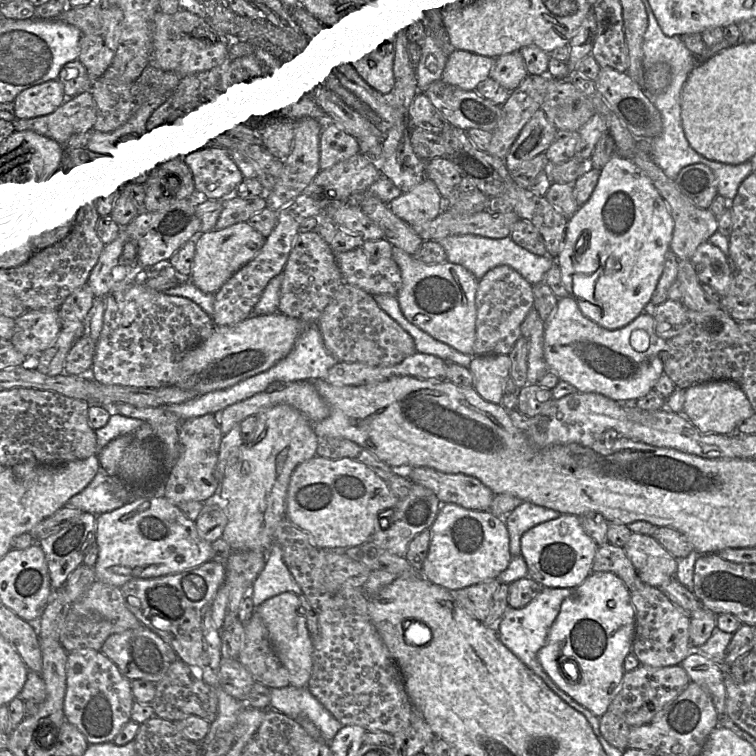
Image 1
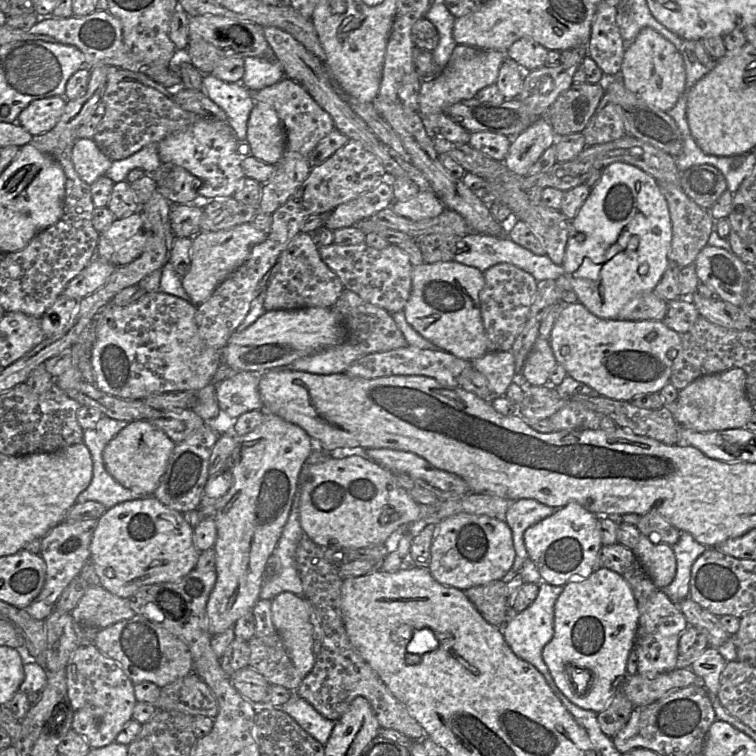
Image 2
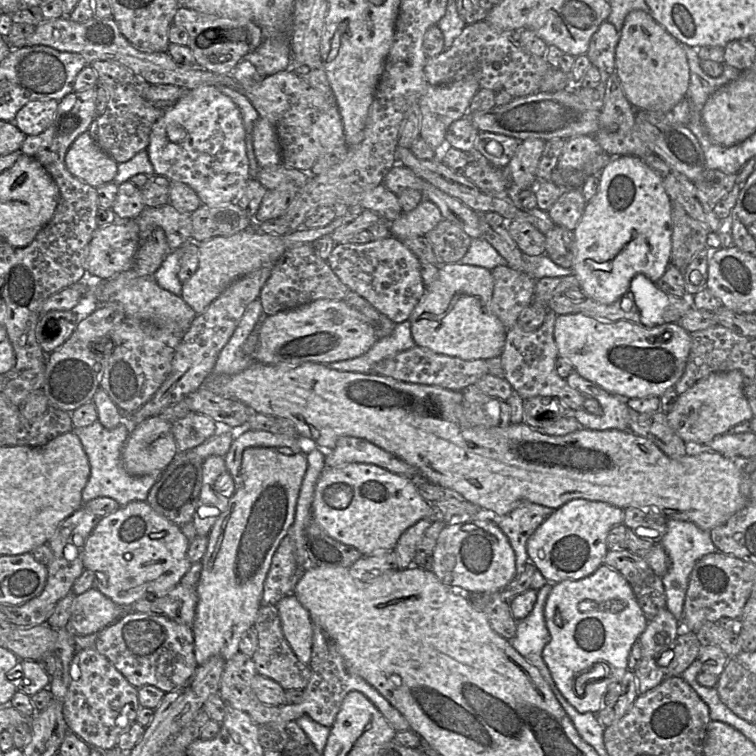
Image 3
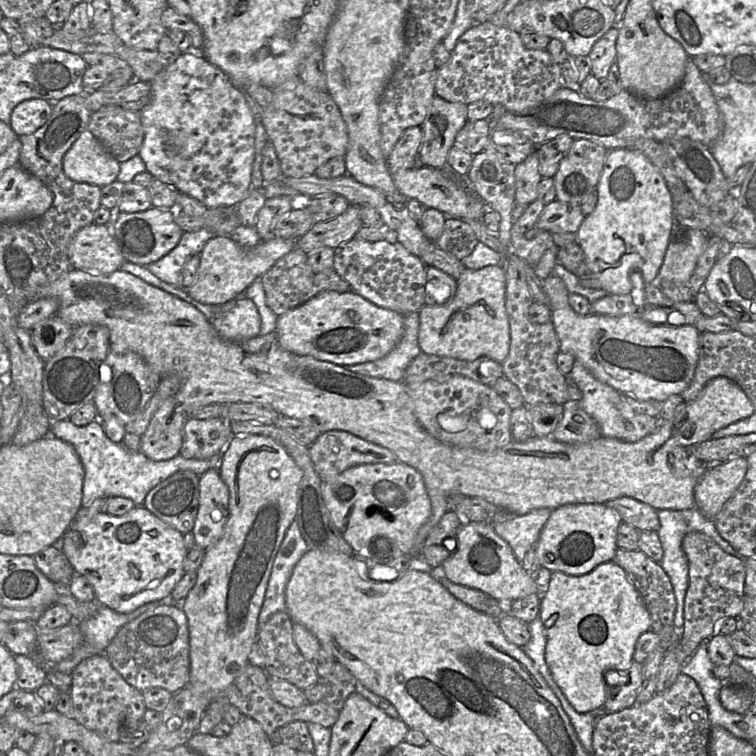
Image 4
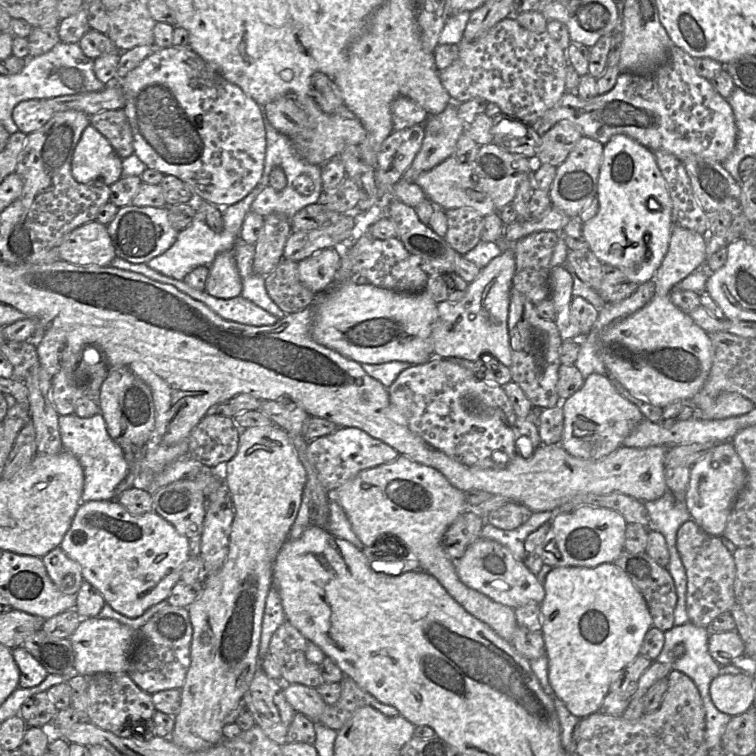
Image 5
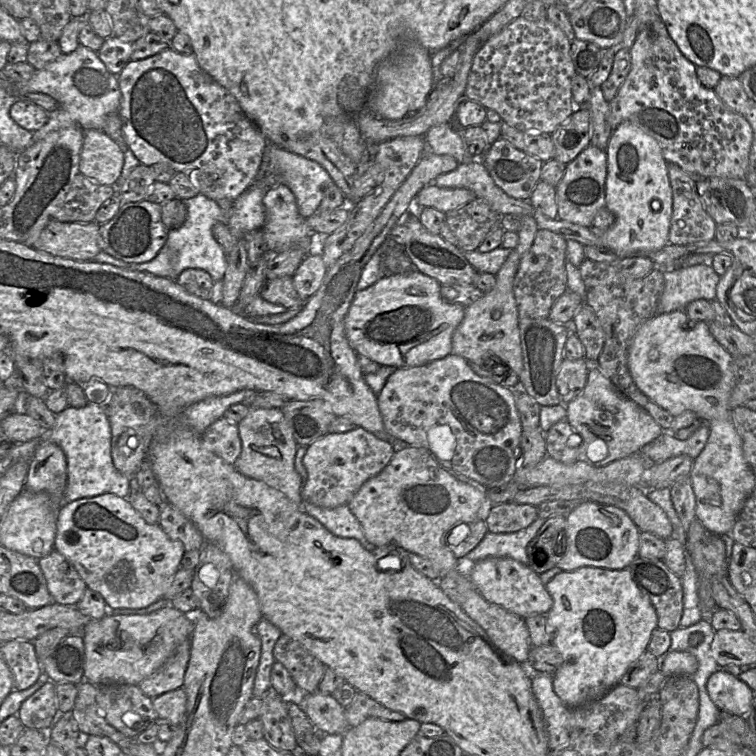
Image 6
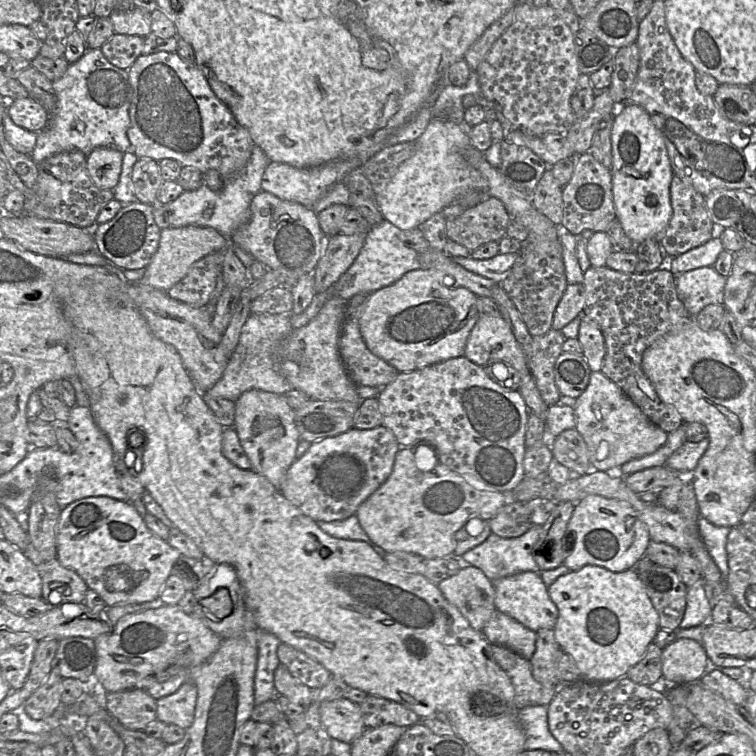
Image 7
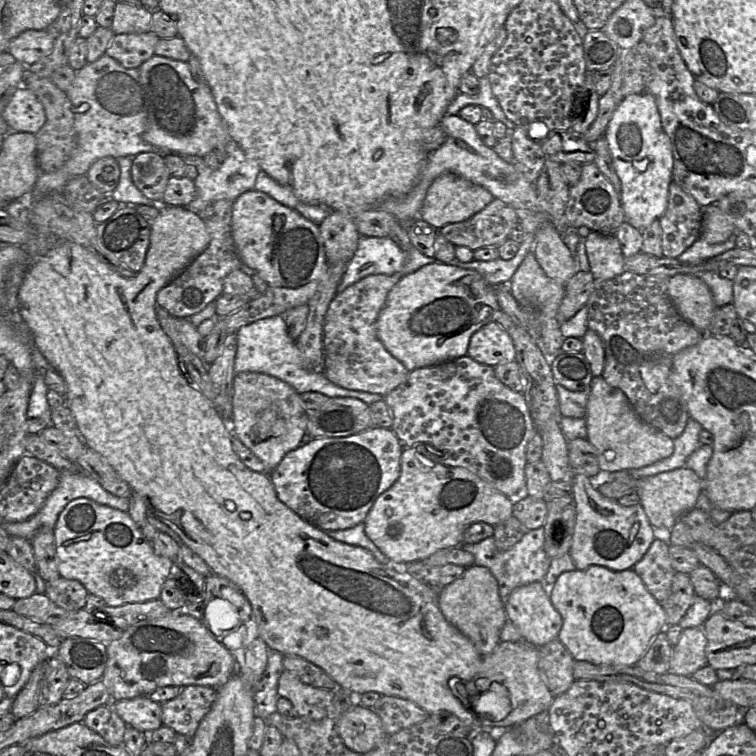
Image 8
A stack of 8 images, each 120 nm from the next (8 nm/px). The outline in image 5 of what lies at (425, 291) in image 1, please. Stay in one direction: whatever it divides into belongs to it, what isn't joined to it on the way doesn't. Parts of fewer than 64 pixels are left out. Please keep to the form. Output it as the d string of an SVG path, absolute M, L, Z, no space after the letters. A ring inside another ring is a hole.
M512 246L481 269L477 278L468 284L465 295L460 300L437 304L438 317L431 335L434 356L474 361L482 353L489 352L502 364L510 367L512 349L508 317L515 271L516 261Z

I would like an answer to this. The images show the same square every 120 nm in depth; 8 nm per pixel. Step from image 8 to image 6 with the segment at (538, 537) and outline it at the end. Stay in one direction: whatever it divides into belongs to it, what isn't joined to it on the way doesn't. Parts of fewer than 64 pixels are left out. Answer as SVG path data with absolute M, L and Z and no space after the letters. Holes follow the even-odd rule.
M537 517L528 527L518 532L492 533L488 531L482 541L466 557L474 563L490 557L509 557L527 564L527 545L545 520Z

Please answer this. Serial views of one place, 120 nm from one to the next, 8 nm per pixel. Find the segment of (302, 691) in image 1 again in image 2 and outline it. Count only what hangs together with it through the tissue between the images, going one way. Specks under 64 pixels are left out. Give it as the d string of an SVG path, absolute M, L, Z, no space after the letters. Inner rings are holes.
M296 692L280 706L281 710L292 717L307 733L322 745L326 745L336 721L322 716L309 702Z

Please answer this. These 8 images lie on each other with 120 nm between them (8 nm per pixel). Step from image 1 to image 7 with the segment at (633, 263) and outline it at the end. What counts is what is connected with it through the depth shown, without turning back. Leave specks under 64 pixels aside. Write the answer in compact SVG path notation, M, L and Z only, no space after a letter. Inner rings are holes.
M634 104L619 105L610 139L616 218L634 243L657 237L664 232L672 217L670 185L674 173L664 139L646 110Z

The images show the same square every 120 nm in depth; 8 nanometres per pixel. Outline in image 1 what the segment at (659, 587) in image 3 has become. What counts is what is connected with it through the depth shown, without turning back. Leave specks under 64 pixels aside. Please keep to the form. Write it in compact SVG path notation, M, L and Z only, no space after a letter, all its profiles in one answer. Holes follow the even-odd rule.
M611 543L597 547L592 563L592 572L612 572L616 574L623 580L630 592L636 591L644 585L623 547Z

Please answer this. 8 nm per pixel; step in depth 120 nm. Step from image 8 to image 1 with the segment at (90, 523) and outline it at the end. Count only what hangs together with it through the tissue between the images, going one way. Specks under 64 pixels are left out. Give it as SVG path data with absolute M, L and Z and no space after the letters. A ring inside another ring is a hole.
M144 497L97 516L96 545L98 582L121 588L133 579L178 574L210 562L213 551L202 539L195 522L164 497Z

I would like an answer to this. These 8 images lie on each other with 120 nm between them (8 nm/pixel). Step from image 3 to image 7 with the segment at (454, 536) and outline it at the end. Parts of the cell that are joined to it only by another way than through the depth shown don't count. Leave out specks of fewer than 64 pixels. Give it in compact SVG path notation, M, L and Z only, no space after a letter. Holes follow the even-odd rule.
M525 571L492 581L495 589L495 607L514 618L525 627L537 632L540 629L553 629L559 610L548 593L548 586L539 572Z

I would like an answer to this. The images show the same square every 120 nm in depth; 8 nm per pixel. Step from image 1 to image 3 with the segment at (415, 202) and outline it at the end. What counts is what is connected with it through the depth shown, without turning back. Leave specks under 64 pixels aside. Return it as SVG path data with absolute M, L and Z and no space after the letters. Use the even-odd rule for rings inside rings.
M424 198L415 209L403 212L389 224L390 233L398 239L423 237L442 220L440 209L433 202Z

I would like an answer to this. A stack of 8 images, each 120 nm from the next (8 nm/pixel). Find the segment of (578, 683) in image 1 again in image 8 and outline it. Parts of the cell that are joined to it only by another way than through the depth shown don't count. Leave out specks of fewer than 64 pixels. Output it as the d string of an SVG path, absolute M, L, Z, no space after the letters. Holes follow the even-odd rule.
M592 565L585 570L563 572L557 578L556 582L552 586L549 586L549 597L552 605L560 613L563 619L563 625L557 638L567 648L575 661L587 661L594 665L633 666L645 654L654 637L661 631L664 631L668 626L665 610L648 591L641 578L635 573L633 569L615 571L604 566Z

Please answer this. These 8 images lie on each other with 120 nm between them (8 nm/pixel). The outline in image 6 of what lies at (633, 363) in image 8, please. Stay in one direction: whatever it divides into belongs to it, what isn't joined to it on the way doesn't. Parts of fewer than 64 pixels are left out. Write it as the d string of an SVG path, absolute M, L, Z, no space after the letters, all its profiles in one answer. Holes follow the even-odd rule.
M587 258L578 269L586 287L585 303L593 309L605 333L605 342L597 366L625 396L642 406L662 429L671 429L674 416L636 386L628 367L631 340L638 328L657 314L658 302L664 289L664 272L655 268L642 278L630 278L609 263Z

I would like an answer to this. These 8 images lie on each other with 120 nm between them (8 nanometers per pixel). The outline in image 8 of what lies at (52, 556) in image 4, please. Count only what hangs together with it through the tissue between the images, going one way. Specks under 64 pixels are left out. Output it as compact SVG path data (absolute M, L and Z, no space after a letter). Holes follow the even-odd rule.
M59 577L45 582L45 593L58 607L68 611L77 611L85 607L88 591L78 580Z

